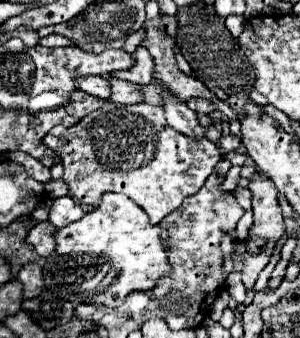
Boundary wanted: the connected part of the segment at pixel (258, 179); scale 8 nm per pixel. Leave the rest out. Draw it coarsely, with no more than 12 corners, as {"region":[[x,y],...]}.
{"region":[[260,171],[250,177],[250,235],[278,243],[284,217],[278,189]]}

